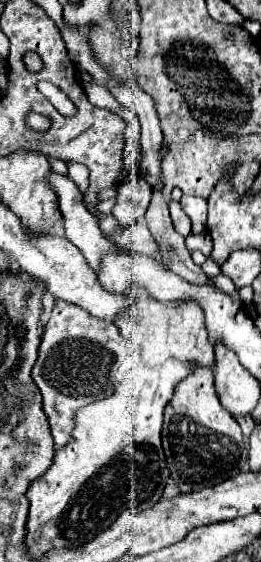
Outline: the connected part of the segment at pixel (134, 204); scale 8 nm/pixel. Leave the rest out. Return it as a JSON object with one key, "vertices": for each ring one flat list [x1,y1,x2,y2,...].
{"vertices":[[132,181,118,186,118,199,114,205,112,215,118,219,120,225,132,225,138,217,142,217,150,205,152,197,151,186,144,181]]}

